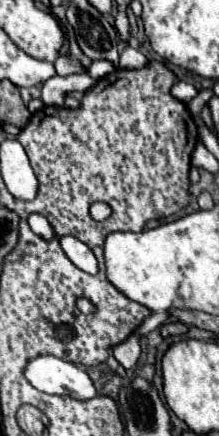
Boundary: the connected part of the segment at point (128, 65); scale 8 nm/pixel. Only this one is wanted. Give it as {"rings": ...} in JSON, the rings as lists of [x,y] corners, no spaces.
{"rings":[[[125,47],[123,53],[121,53],[119,67],[121,67],[121,69],[141,69],[141,67],[145,67],[147,63],[149,63],[149,59],[147,59],[143,53],[139,53],[139,51],[133,49],[133,47]]]}

